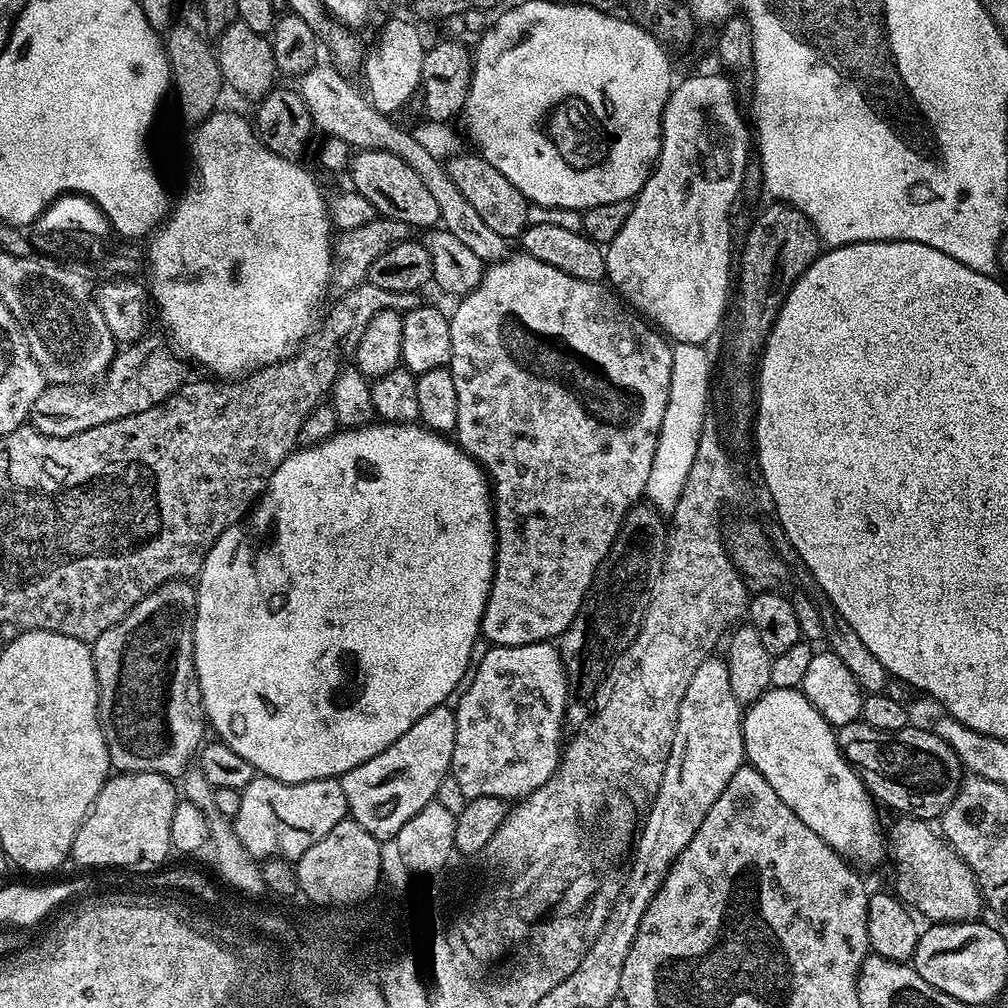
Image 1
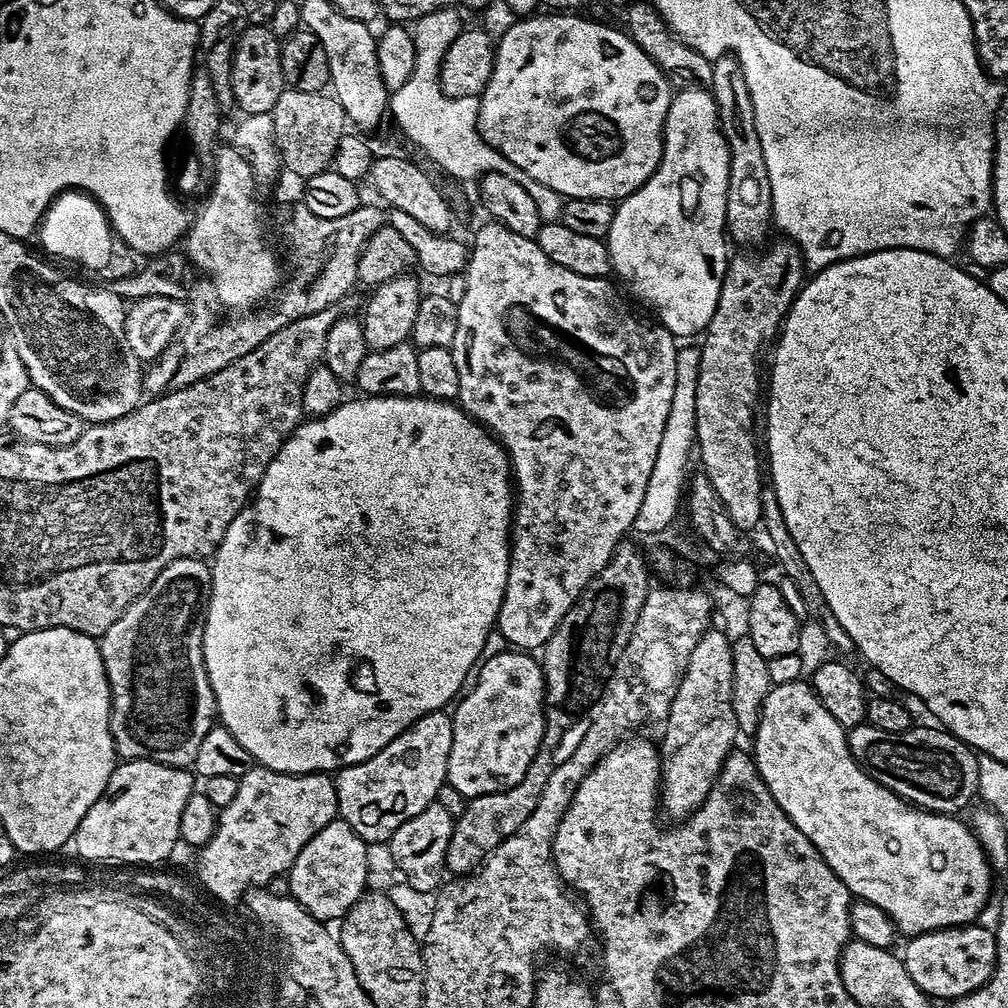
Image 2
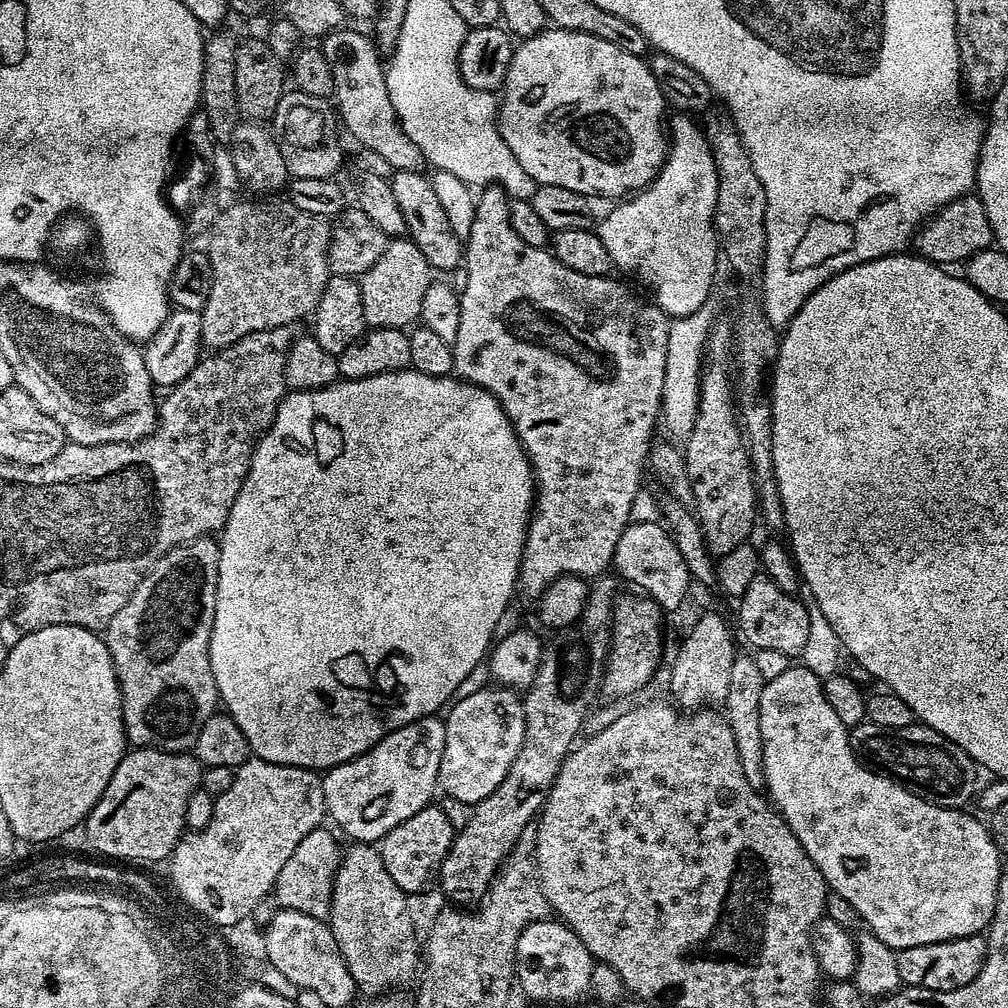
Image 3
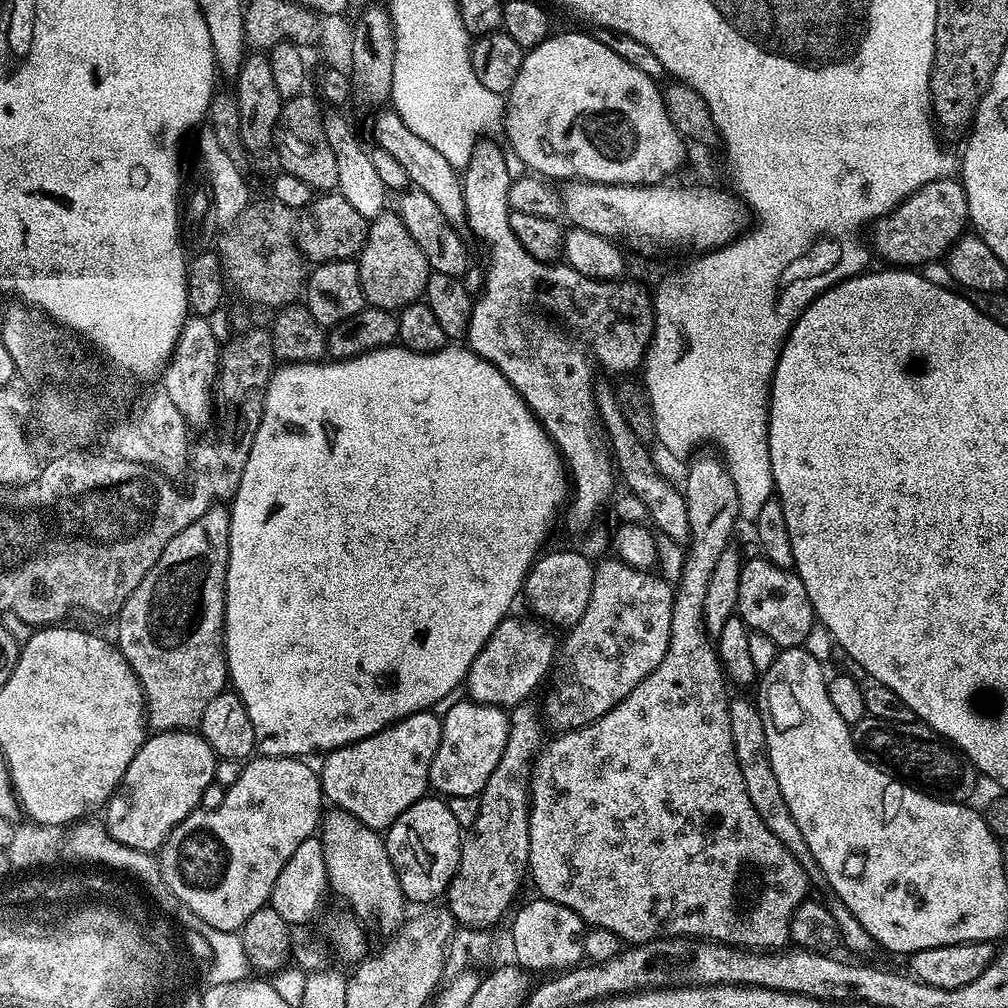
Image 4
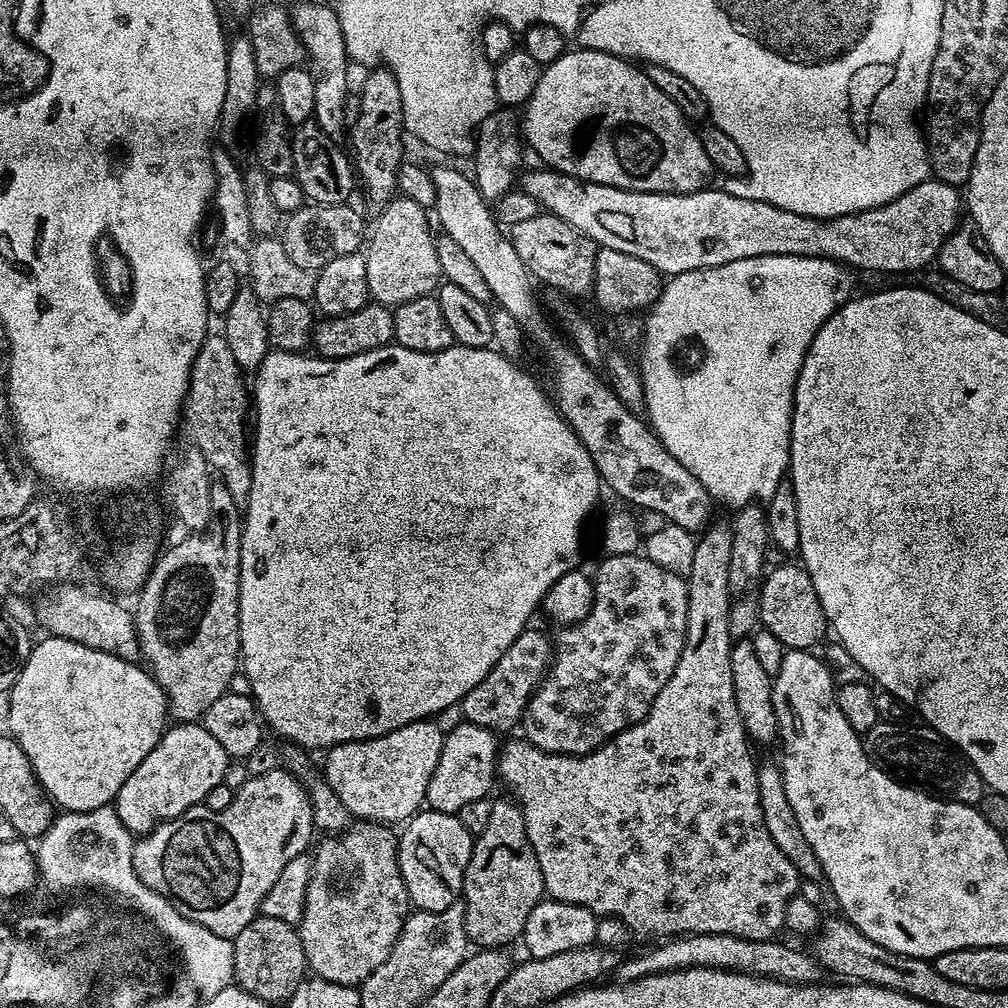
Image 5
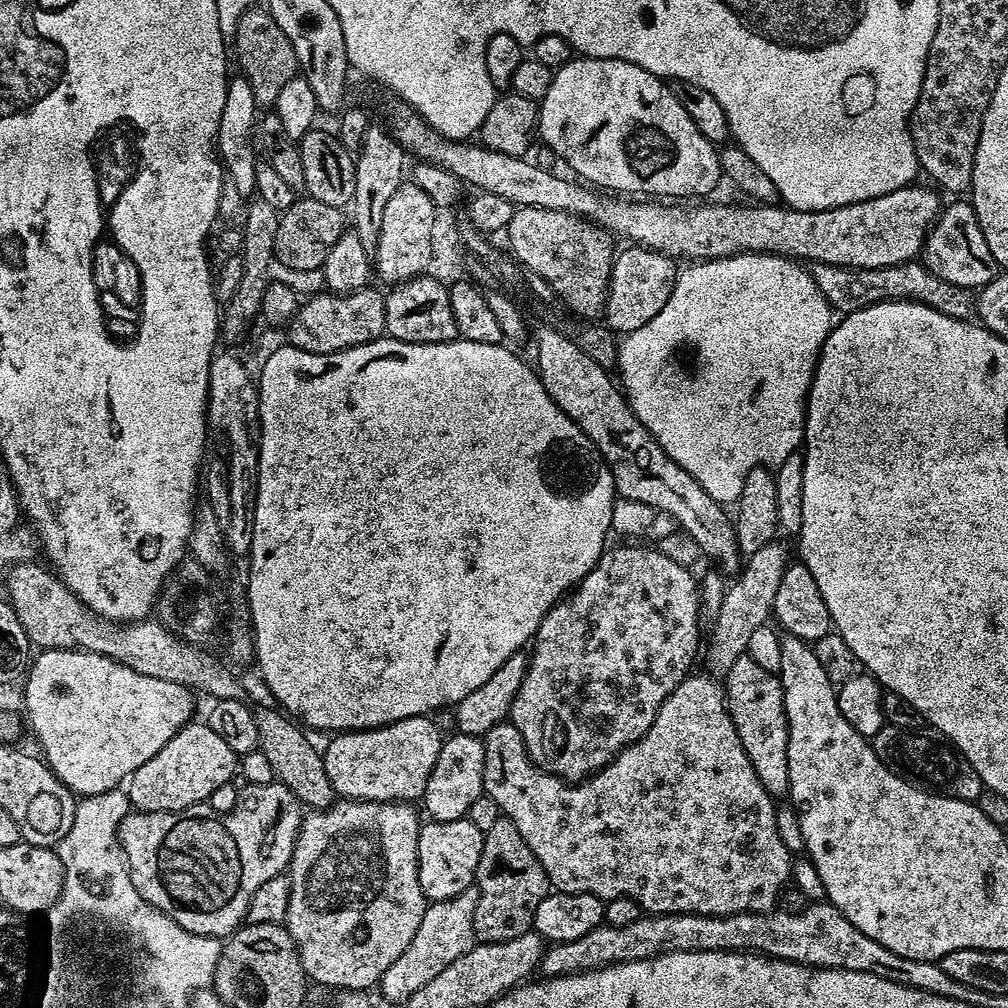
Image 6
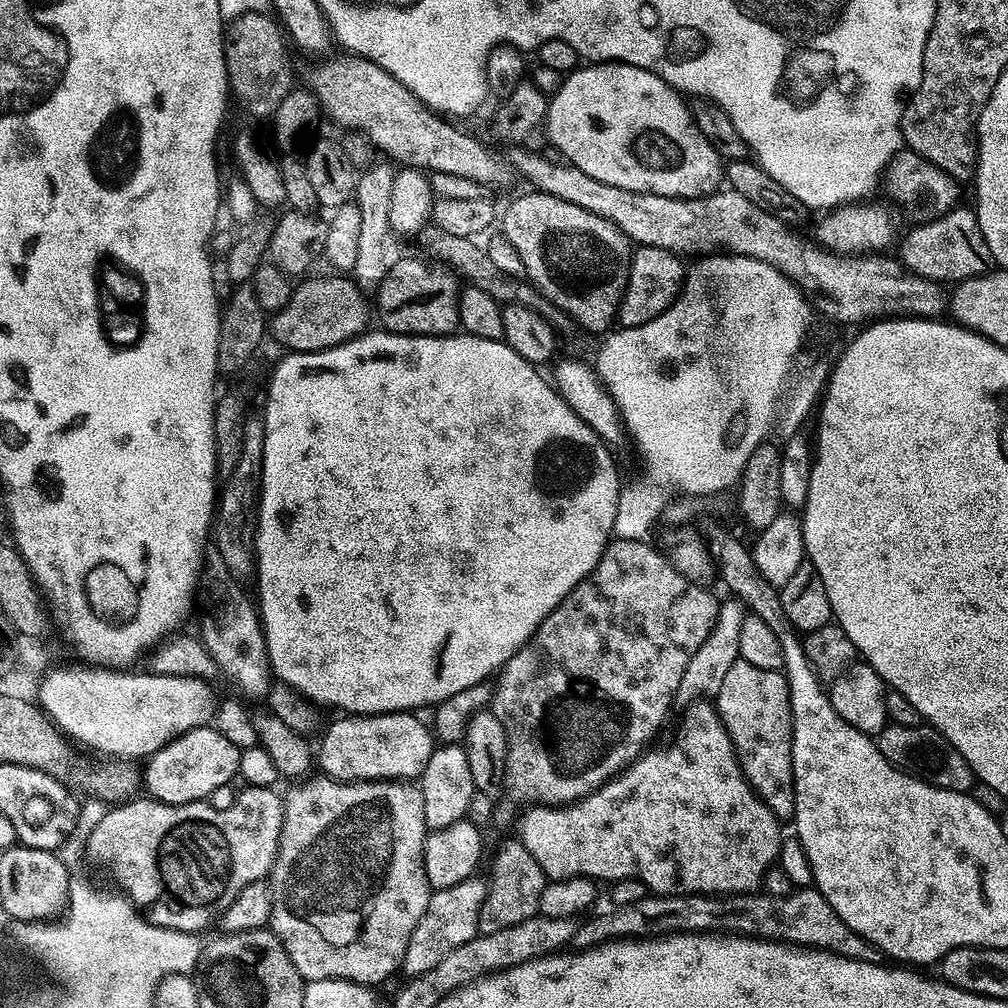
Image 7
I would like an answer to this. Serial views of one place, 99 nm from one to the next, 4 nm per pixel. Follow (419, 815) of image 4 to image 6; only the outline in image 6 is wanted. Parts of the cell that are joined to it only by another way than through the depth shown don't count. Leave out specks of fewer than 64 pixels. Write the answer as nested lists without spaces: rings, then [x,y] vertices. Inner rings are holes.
[[[467,818],[421,823],[416,846],[416,866],[418,882],[429,901],[449,900],[462,890],[473,887],[478,858],[484,845],[484,833]]]

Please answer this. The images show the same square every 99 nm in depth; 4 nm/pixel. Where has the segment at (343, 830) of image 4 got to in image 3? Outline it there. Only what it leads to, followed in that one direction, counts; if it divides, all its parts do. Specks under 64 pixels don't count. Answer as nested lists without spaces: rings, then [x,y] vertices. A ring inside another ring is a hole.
[[[352,842],[349,843],[349,848],[343,849],[342,855],[339,857],[338,863],[334,869],[332,877],[332,905],[328,911],[327,925],[332,929],[334,942],[337,943],[337,948],[340,951],[340,956],[344,960],[345,966],[348,967],[349,973],[356,983],[357,989],[365,997],[371,998],[387,993],[389,990],[396,990],[400,983],[407,978],[412,972],[412,967],[416,964],[416,928],[412,925],[412,912],[408,909],[409,897],[398,886],[398,882],[394,882],[394,878],[390,878],[390,870],[386,870],[386,866],[380,857],[379,847],[373,846],[368,842]]]

